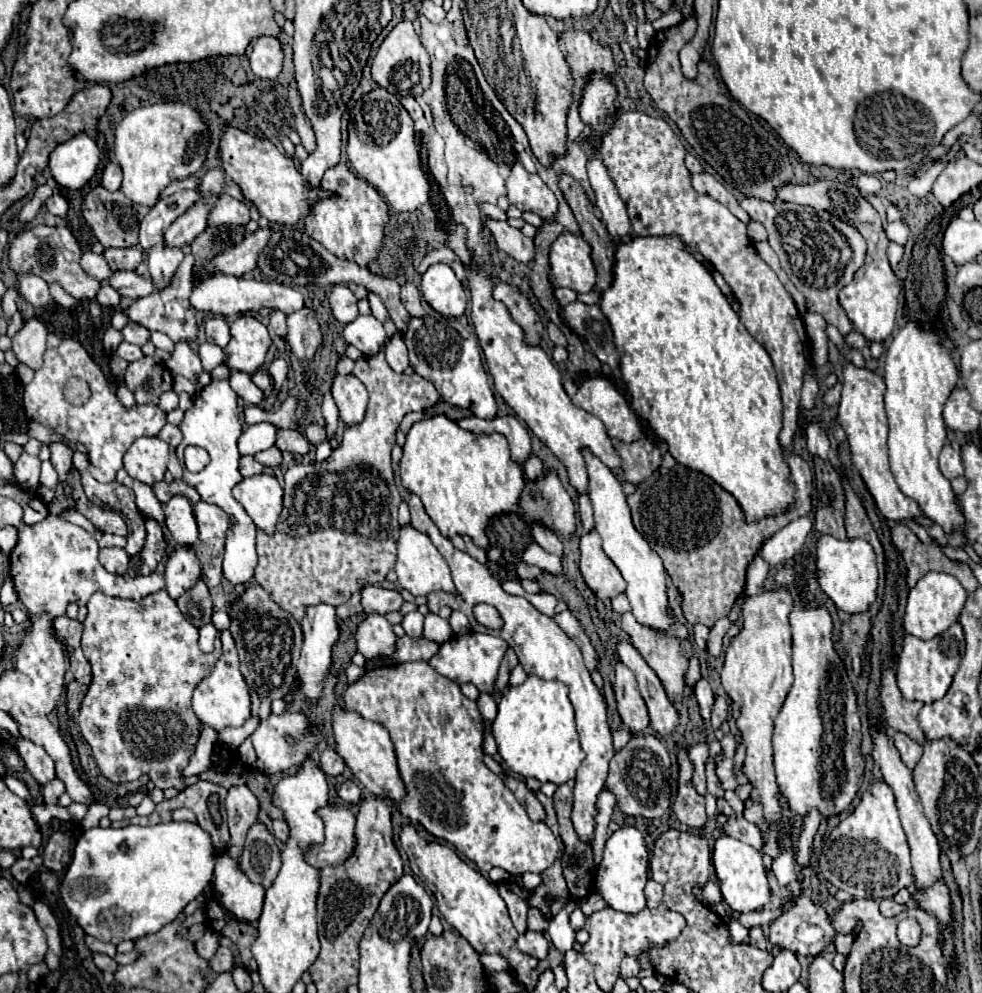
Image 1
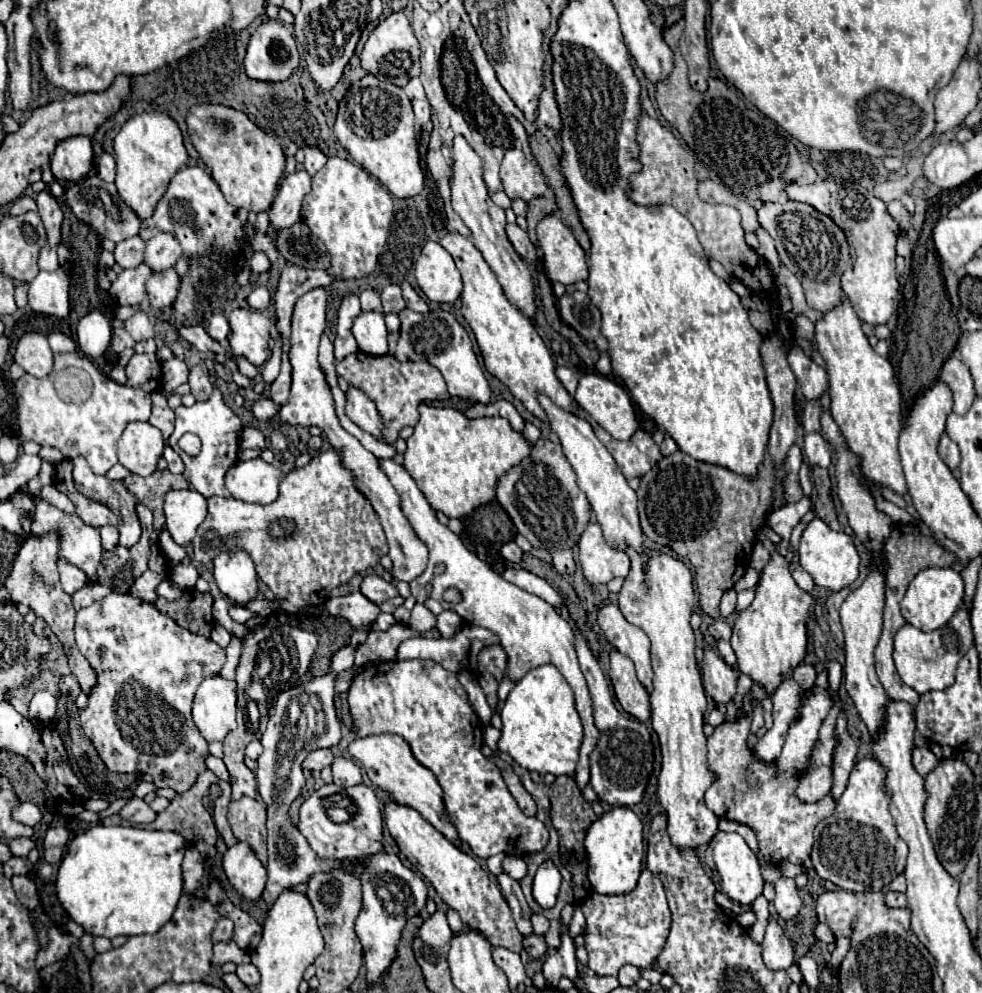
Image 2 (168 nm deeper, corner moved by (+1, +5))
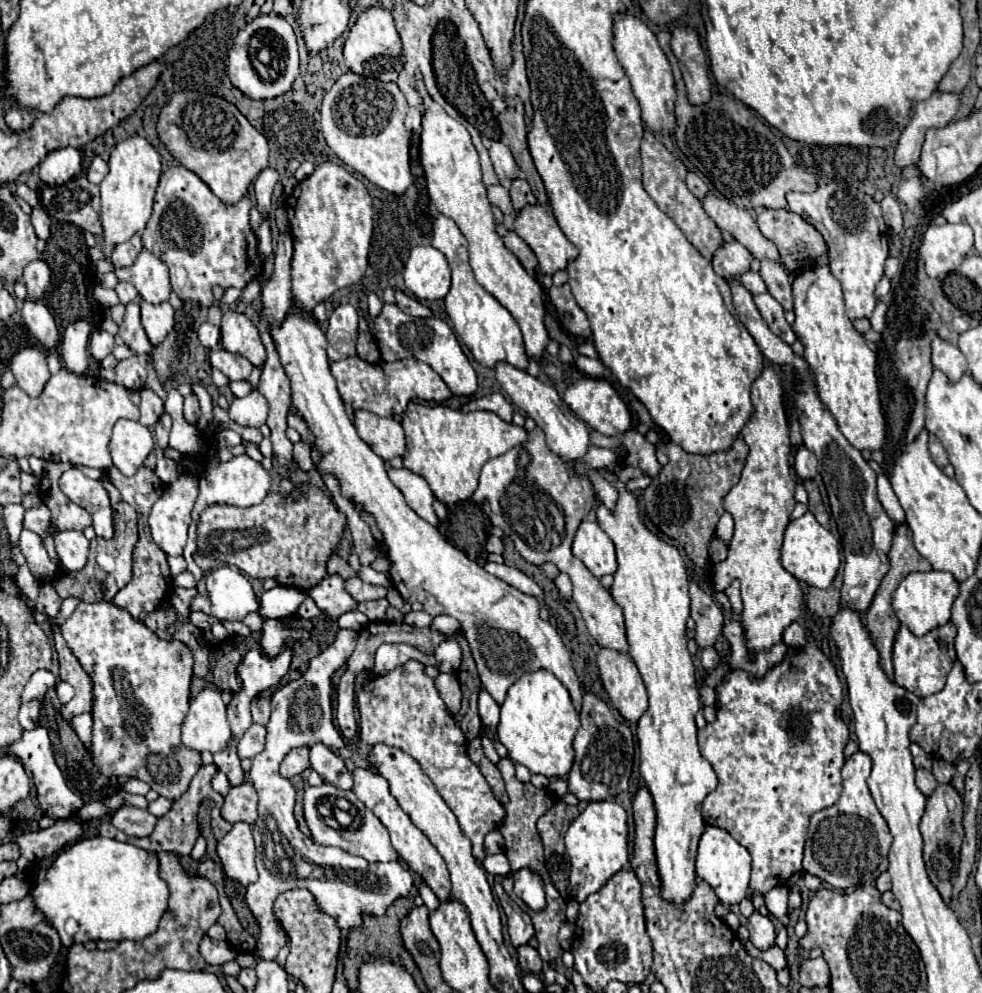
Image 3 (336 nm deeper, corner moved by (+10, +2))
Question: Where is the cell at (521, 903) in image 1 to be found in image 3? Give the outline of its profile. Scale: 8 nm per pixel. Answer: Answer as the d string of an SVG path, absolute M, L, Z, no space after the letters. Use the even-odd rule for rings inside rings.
M496 878L496 890L502 894L502 906L508 916L508 934L510 934L512 946L518 948L522 944L528 944L528 940L534 936L534 930L528 930L528 924L524 922L524 918L518 912L514 912L514 908L508 904L508 900L502 892L502 886L500 886L500 878Z

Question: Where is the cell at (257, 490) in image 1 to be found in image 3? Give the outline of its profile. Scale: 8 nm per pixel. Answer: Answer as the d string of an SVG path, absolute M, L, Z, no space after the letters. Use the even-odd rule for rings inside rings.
M246 454L234 456L232 460L220 462L220 464L216 464L216 466L212 466L212 468L206 470L204 478L200 480L200 494L198 494L196 504L194 504L194 512L191 513L192 520L189 525L188 540L183 551L183 556L187 563L187 570L193 574L197 581L203 577L203 571L195 563L193 554L197 551L196 530L202 510L204 510L206 506L222 504L222 502L224 502L224 504L230 504L230 506L244 506L244 508L246 508L246 506L260 504L260 502L266 498L266 494L270 492L270 482L272 482L272 480L270 480L270 474L262 468L262 464L256 462L256 460L252 460L252 458L246 456Z

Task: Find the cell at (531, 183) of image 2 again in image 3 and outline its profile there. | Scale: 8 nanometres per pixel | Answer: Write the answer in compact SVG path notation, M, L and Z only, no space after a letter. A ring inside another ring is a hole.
M500 140L492 142L488 152L490 152L490 160L492 160L494 170L500 180L512 180L512 178L520 176L520 168L516 166L512 152L508 150L508 146L504 142L500 142Z

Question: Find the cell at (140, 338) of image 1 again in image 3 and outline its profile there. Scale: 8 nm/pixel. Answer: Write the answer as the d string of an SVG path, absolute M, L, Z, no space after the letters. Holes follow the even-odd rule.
M138 302L126 304L126 314L120 324L118 334L134 354L150 354L152 352L152 344L140 324L140 304Z

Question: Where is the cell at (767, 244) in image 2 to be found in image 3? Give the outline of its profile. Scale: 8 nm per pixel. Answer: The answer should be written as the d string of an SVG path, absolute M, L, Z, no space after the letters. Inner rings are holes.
M762 260L760 276L764 278L768 292L782 304L782 308L792 310L792 282L788 272L772 260Z

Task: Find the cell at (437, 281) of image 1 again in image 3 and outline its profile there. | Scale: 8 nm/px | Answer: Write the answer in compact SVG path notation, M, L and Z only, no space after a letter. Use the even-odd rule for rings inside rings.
M414 246L404 268L406 288L420 300L440 300L450 290L450 268L434 246Z

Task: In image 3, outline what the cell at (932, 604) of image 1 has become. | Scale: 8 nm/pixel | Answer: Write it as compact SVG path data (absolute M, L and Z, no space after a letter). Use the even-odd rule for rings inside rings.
M938 570L910 572L900 582L900 586L894 594L892 606L894 606L898 620L902 624L906 624L912 634L924 636L926 632L934 630L950 620L950 610L952 610L956 596L958 596L958 582L954 580L954 576L950 572L938 572Z

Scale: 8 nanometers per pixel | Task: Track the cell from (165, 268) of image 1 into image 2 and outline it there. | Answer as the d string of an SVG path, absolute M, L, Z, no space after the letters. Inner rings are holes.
M175 267L165 269L163 273L151 273L151 277L147 279L147 295L153 309L171 305L177 297L177 289L179 289L179 275Z

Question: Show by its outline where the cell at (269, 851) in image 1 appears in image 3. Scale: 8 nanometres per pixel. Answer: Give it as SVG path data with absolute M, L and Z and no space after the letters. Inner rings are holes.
M242 782L240 786L232 786L228 796L224 798L222 816L236 824L238 820L244 820L248 824L254 824L258 818L258 794L254 792L254 786L250 782Z

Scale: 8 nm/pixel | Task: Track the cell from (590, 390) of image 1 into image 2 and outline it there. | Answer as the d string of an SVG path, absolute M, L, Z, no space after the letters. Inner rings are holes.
M587 373L579 379L579 387L575 391L575 401L615 439L629 439L637 431L637 419L635 409L631 403L631 397L621 385L615 385L613 381L598 373Z

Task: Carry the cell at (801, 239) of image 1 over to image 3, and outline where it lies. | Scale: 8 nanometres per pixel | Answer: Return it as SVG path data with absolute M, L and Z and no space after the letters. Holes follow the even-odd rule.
M762 210L756 222L760 232L778 246L782 264L790 274L812 264L804 258L826 256L826 242L820 232L790 210Z

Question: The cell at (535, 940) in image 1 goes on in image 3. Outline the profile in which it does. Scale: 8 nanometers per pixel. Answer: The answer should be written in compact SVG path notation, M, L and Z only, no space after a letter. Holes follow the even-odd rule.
M528 944L518 948L518 962L520 962L520 968L526 970L528 974L540 974L542 972L542 958L538 956L538 950L534 950Z

